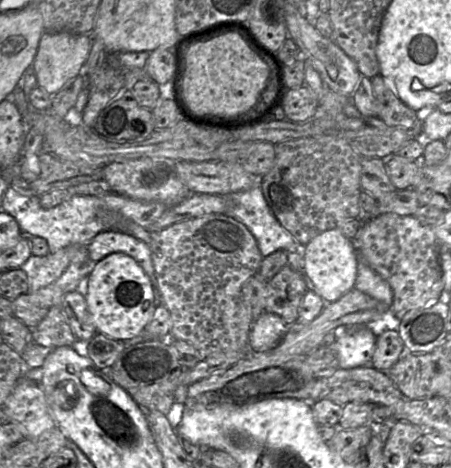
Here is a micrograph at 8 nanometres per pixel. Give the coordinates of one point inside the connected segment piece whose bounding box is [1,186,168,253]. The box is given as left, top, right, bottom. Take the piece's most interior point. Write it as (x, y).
(76, 221)

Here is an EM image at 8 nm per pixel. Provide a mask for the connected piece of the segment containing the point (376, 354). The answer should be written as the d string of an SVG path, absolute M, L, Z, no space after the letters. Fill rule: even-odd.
M387 328L377 336L370 365L377 370L387 371L405 352L397 329Z

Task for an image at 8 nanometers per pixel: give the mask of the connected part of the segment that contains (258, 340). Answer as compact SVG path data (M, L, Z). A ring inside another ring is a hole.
M263 312L252 324L249 334L249 349L266 352L273 349L282 339L287 325L274 313Z

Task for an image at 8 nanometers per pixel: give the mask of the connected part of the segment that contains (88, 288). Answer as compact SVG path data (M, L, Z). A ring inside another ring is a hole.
M112 253L92 264L83 285L84 297L96 332L114 340L131 340L143 332L155 310L152 284L142 267L129 255Z

